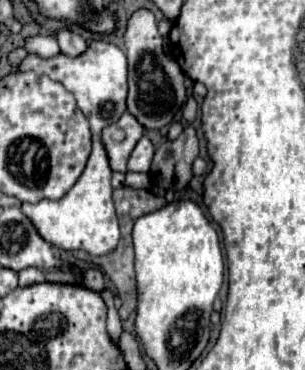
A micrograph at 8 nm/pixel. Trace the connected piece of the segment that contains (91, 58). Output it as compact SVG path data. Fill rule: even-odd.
M93 40L87 48L85 54L77 56L77 58L69 58L69 56L55 56L51 60L43 60L35 54L29 54L19 70L33 70L37 74L47 74L51 80L61 82L77 100L77 106L83 110L83 114L87 116L89 124L91 124L91 132L93 136L99 136L99 132L117 122L121 118L121 114L125 112L125 98L127 98L127 56L123 50L119 50L115 44L111 42L101 42L101 40Z

